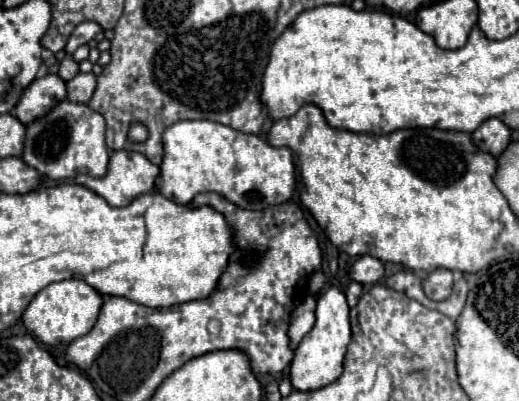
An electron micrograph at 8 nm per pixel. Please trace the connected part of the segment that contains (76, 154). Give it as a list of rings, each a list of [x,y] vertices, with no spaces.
[[[68,100],[60,102],[46,116],[26,126],[26,150],[22,160],[52,180],[74,178],[76,174],[104,176],[110,160],[110,152],[104,144],[104,132],[104,118],[86,104],[74,104]]]

